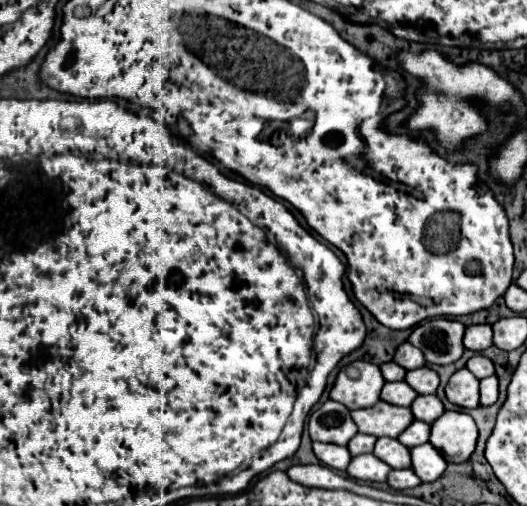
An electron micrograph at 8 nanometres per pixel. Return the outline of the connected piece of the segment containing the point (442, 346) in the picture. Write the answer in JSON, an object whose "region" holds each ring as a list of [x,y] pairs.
{"region":[[[428,319],[422,321],[414,331],[410,333],[408,341],[422,349],[424,357],[432,365],[448,365],[462,357],[464,345],[464,325],[460,321],[452,319]]]}

